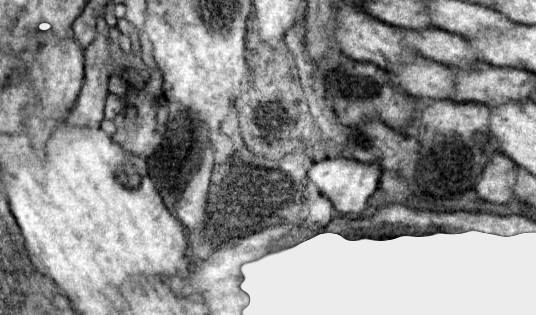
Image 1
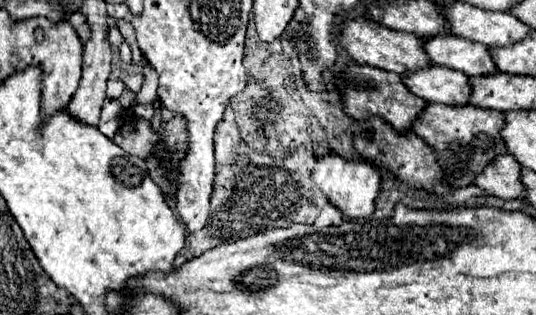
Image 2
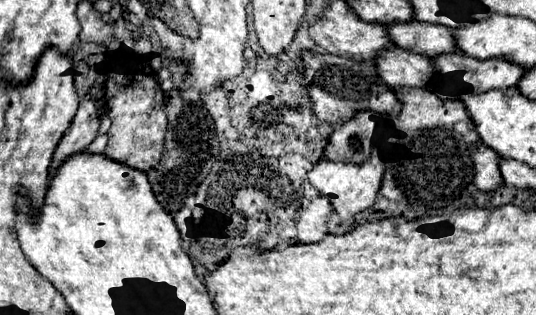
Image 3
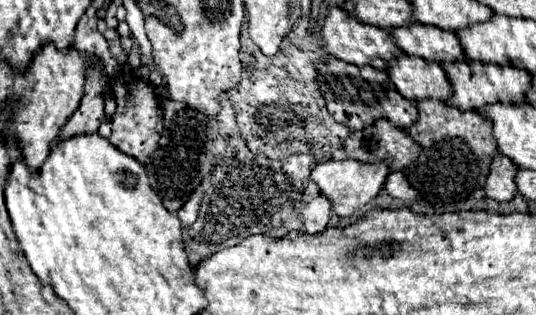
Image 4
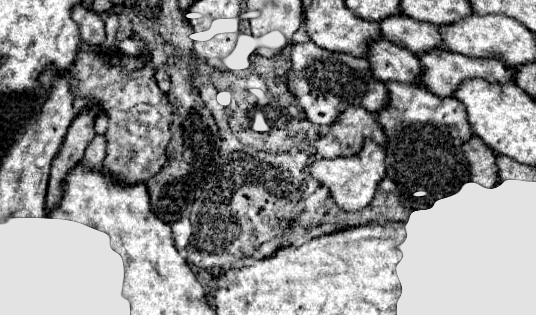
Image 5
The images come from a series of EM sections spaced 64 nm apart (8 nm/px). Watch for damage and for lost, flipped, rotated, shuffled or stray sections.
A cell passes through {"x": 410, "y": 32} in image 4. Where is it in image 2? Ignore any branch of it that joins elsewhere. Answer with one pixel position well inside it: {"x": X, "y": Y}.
{"x": 454, "y": 52}

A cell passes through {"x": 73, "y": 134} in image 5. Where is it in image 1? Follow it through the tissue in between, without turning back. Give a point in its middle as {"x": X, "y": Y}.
{"x": 89, "y": 110}

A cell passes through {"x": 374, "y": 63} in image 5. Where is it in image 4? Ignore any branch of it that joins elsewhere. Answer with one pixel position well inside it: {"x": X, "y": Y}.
{"x": 411, "y": 77}

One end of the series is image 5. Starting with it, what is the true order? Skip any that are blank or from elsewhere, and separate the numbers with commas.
5, 3, 4, 1, 2

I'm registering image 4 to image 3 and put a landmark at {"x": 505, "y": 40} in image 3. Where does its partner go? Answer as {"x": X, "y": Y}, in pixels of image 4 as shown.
{"x": 497, "y": 39}

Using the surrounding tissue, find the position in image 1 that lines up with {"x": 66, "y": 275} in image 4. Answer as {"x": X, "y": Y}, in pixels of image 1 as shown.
{"x": 66, "y": 272}

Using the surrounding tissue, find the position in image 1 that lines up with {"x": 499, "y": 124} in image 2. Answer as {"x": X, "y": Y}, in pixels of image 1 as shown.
{"x": 496, "y": 121}

